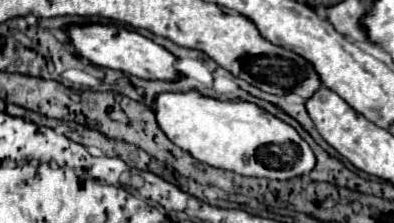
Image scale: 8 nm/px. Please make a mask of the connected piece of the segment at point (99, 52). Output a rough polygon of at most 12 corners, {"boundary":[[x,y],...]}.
{"boundary":[[117,24],[71,26],[71,46],[97,66],[177,82],[169,50]]}

